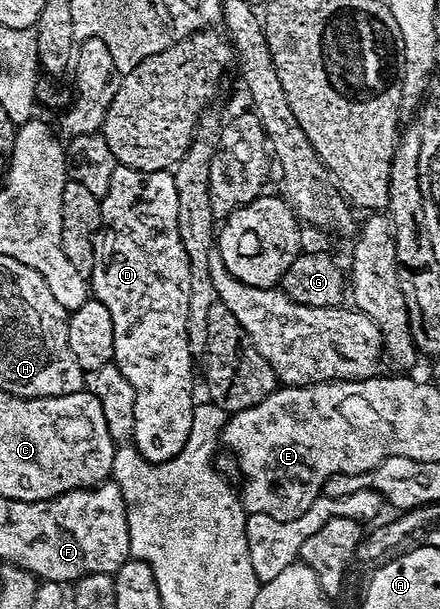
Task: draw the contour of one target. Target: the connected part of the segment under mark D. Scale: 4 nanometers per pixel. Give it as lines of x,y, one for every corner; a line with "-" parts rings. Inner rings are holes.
116,164
109,191
99,202
103,216
101,259
96,260
89,278
89,289
94,300
105,303
113,319
113,364
133,387
133,435
135,450
146,461
160,465
171,461
185,447
195,418
195,373
191,370
193,358
187,334
189,315
189,283
191,268
181,247
177,229
177,183
174,172
162,169
146,173

